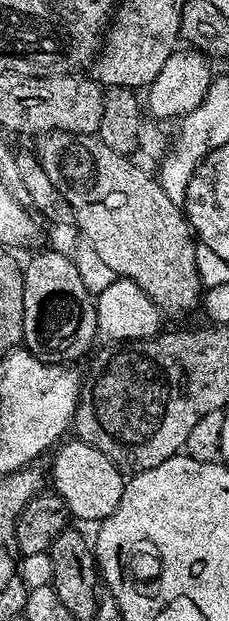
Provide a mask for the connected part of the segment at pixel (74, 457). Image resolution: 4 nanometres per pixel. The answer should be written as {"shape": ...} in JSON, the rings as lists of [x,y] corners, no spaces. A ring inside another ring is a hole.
{"shape":[[[71,439],[56,454],[50,468],[50,484],[53,491],[65,501],[69,513],[76,519],[99,522],[117,509],[124,493],[126,480],[116,464],[96,447],[81,440]]]}

